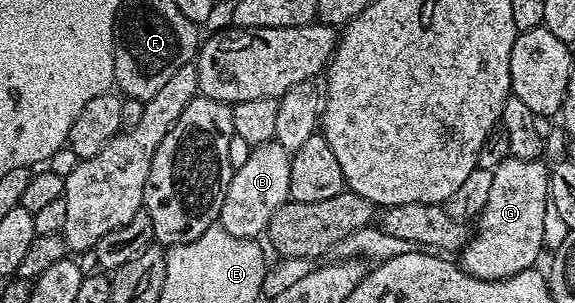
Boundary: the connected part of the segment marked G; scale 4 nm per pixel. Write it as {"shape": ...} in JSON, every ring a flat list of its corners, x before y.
{"shape":[[508,157,501,162,494,171,492,176,492,189,488,195,488,204,484,204,481,214,476,219,476,225,478,225,478,231,473,231,472,237,467,241,466,245,462,247,460,251,460,265,463,270,467,270,472,276,477,278,483,278,489,282,495,282,497,278,511,278,516,276,520,272,525,270,535,269,538,257,542,254,542,245,546,242,546,214,548,218,548,203,550,201,550,170,548,166,545,166,545,161,533,158,532,160,520,160,516,157]]}

